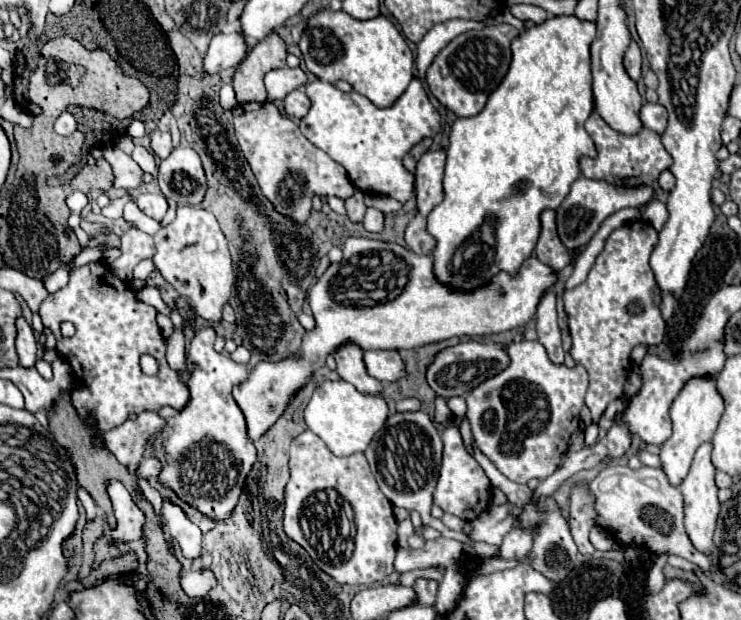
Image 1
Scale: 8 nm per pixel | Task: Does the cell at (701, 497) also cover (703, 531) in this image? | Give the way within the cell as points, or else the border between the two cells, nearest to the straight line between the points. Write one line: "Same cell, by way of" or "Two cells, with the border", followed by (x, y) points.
Same cell, by way of (698, 514)

